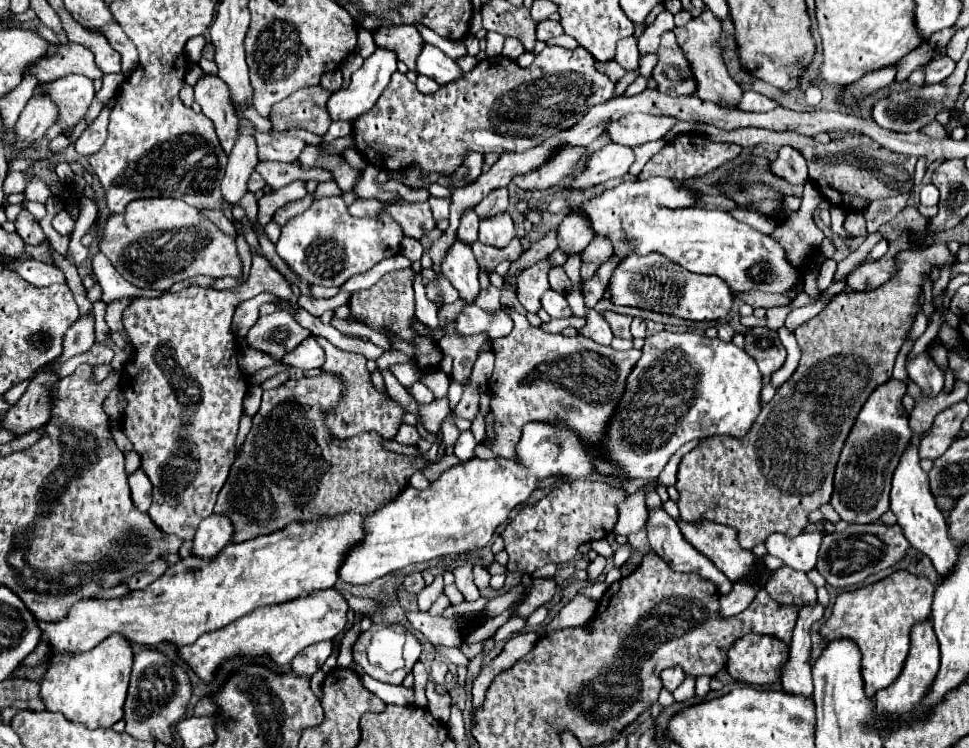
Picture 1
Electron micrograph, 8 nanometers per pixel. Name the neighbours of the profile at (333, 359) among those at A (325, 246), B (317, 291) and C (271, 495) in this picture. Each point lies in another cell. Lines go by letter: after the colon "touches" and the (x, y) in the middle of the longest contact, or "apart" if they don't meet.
A: apart
B: apart
C: touches (337, 402)

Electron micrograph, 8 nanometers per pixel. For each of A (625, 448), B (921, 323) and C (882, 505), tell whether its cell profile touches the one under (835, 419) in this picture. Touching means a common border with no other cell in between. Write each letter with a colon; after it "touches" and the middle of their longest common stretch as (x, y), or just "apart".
A: touches (735, 437)
B: touches (911, 327)
C: touches (848, 435)

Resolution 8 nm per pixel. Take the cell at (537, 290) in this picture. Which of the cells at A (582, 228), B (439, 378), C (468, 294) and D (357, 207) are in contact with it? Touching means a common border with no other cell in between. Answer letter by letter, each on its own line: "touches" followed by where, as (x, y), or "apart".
A: touches (562, 251)
B: apart
C: apart
D: apart

